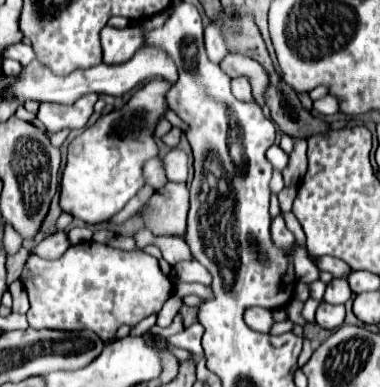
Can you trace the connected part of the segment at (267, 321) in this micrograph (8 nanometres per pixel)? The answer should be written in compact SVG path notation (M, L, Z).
M262 307L248 309L248 313L244 315L244 319L246 319L248 327L252 327L254 331L260 331L260 333L270 333L270 329L274 325L272 311L270 309L262 309Z

